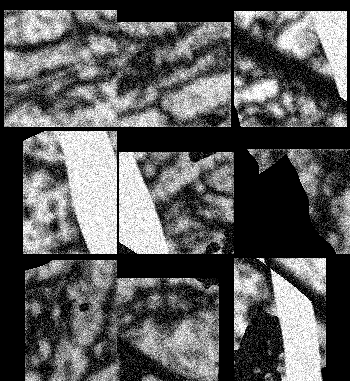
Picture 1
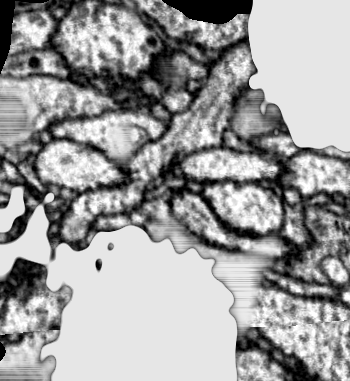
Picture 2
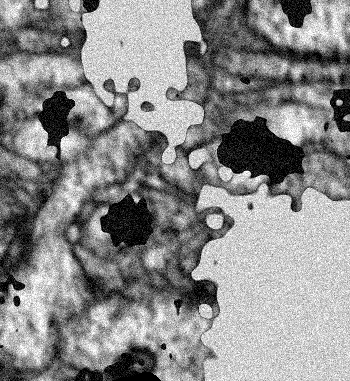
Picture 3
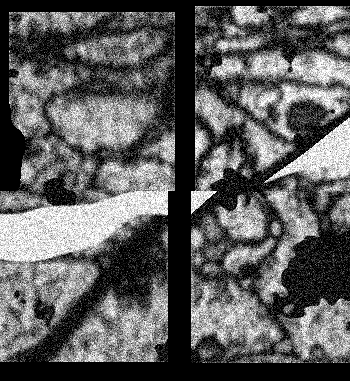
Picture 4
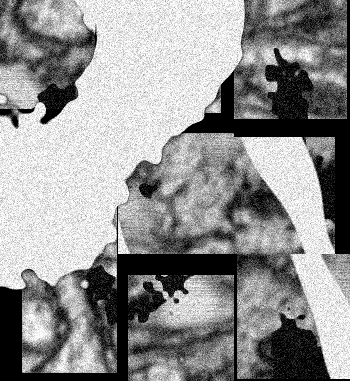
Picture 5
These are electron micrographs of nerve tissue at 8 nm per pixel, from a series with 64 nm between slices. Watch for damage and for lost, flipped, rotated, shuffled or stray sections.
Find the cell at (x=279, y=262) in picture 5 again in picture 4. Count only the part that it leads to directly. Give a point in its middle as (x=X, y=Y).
(x=196, y=260)

